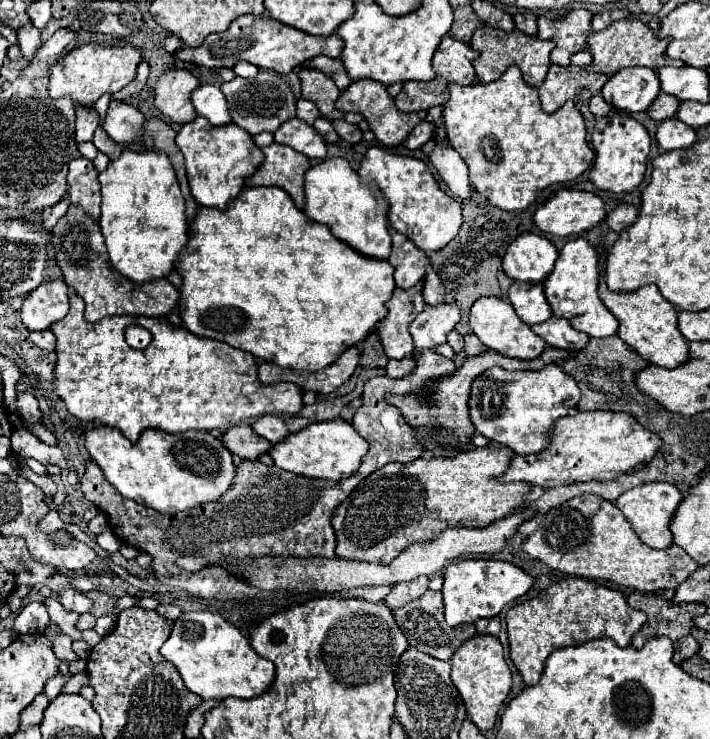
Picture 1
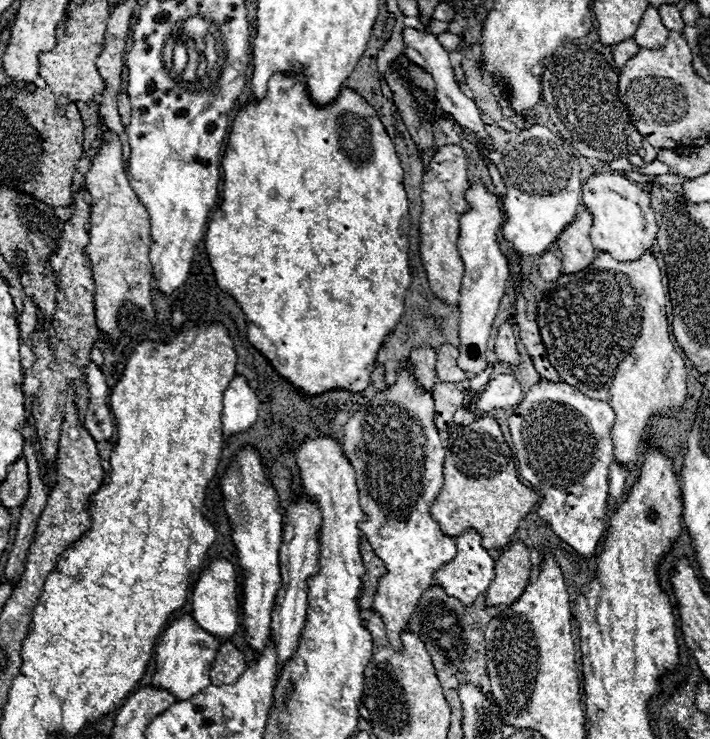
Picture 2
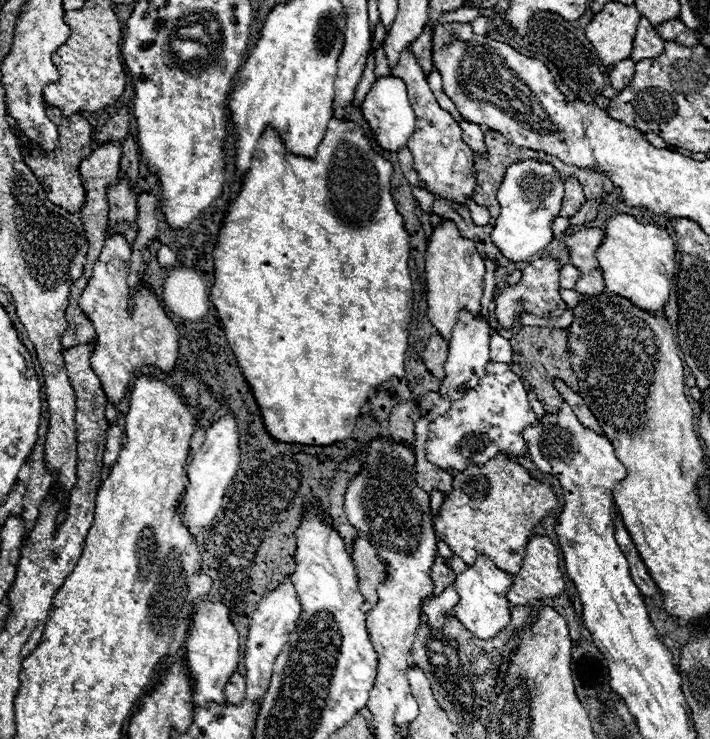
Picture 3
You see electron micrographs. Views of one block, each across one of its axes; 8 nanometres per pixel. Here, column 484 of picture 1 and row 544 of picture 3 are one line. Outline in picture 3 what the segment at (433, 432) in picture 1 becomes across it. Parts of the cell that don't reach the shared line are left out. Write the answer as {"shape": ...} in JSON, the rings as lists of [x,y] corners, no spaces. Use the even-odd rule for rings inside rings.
{"shape":[[[358,536],[354,540],[354,544],[352,544],[352,558],[356,560],[356,572],[360,572],[362,596],[366,598],[366,602],[370,602],[374,606],[378,602],[376,586],[384,582],[386,568],[378,560],[372,544],[364,536]]]}

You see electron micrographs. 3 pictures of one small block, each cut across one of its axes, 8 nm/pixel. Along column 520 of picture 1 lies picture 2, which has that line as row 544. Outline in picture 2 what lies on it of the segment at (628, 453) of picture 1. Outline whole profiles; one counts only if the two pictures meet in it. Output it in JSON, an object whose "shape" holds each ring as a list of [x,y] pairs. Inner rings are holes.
{"shape":[[[476,530],[462,532],[458,538],[454,538],[454,542],[456,542],[458,552],[448,564],[442,564],[436,570],[434,582],[438,586],[442,586],[444,592],[448,592],[448,596],[456,596],[462,604],[472,604],[480,594],[484,594],[488,590],[488,584],[494,578],[494,558],[482,546],[480,536],[478,536]]]}

